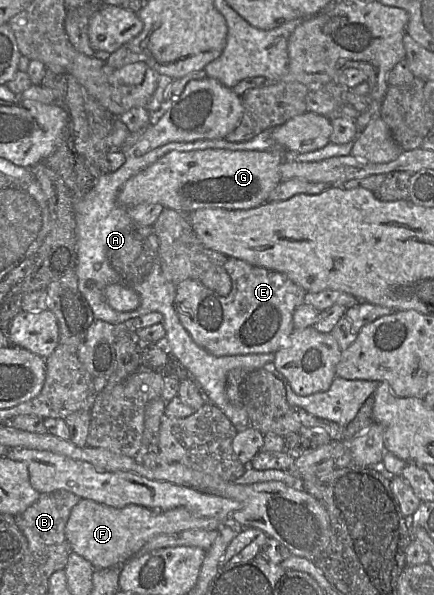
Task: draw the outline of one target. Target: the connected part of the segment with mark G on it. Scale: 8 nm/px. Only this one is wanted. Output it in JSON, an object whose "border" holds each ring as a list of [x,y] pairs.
{"border":[[[282,149],[171,151],[128,179],[118,193],[117,202],[125,208],[139,204],[161,204],[164,208],[182,213],[204,208],[255,208],[267,202],[270,193],[282,181],[279,166],[284,159],[290,160],[292,156]]]}

